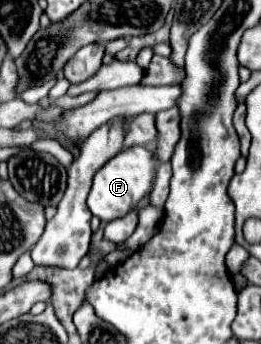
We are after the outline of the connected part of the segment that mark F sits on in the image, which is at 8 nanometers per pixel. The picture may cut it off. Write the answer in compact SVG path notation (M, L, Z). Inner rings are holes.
M145 146L125 148L117 156L113 156L109 162L105 162L97 170L89 198L87 198L87 206L89 206L91 214L103 222L109 222L109 220L125 216L125 212L135 208L137 202L145 194L151 192L151 186L155 180L155 162L157 160L153 160L153 154Z

